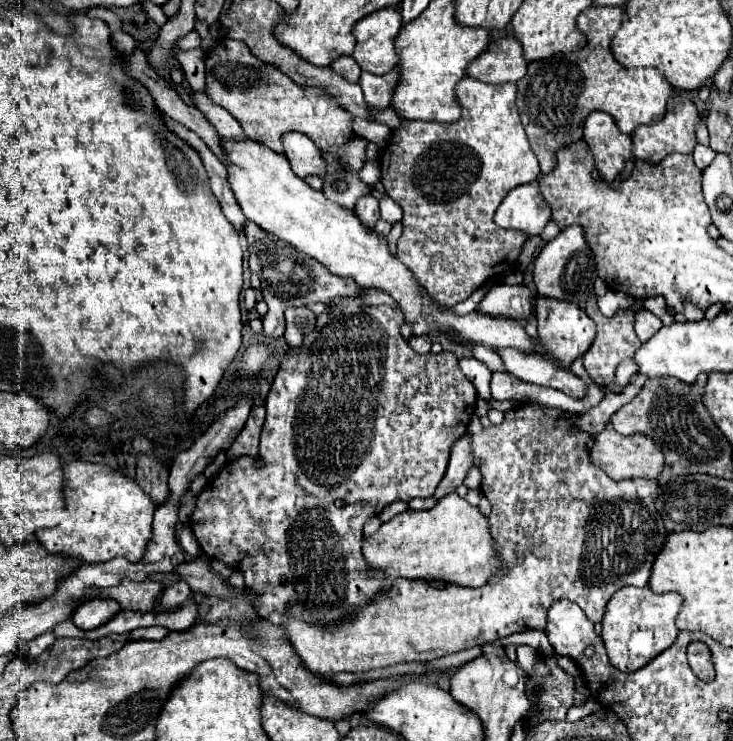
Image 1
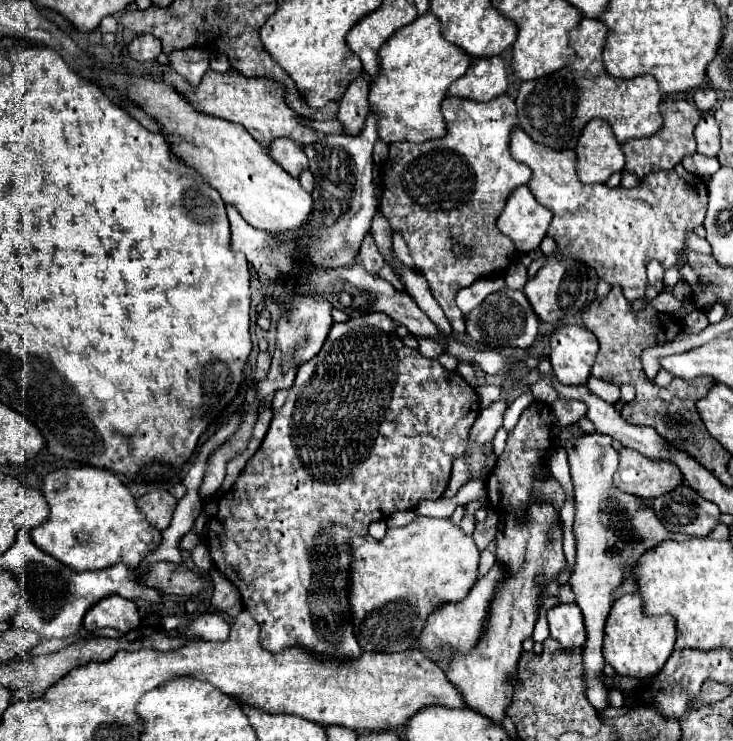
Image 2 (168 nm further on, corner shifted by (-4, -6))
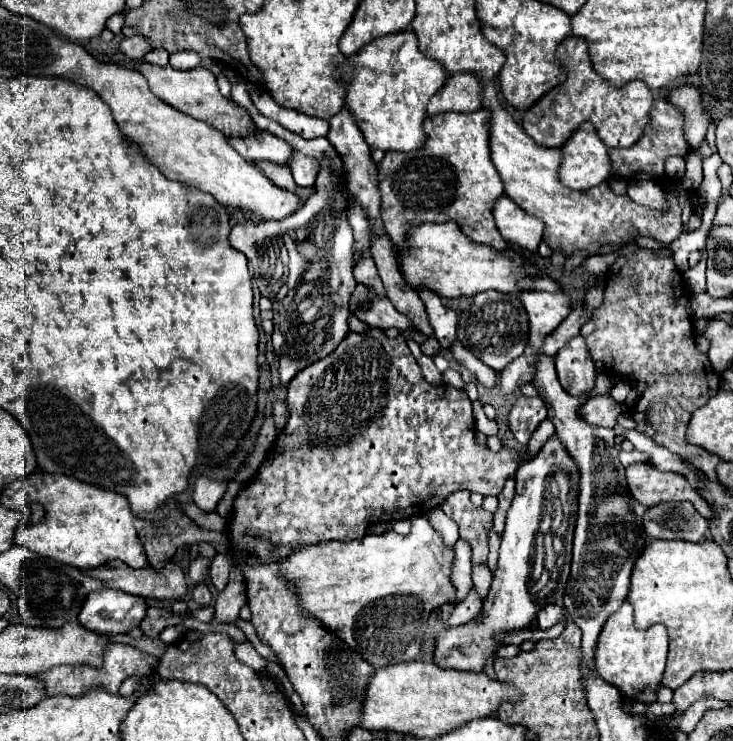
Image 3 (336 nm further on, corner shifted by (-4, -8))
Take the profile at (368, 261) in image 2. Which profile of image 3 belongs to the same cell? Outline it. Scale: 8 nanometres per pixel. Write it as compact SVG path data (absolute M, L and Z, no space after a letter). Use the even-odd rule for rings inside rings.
M362 258L354 266L354 278L356 278L358 284L370 286L376 294L382 294L384 296L384 286L380 282L380 276L378 276L378 270L376 270L376 264L372 262L372 258Z

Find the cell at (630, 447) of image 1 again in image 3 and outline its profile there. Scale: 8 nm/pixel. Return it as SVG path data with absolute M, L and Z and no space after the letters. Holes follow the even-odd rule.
M632 464L626 468L626 478L632 496L646 508L662 502L692 502L706 520L712 516L706 500L680 474L662 472L648 464Z

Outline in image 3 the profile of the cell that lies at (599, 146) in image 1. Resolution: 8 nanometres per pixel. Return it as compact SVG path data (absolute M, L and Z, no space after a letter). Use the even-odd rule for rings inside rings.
M590 122L580 124L560 150L562 166L558 168L558 176L564 186L582 192L598 186L610 176L608 148L600 142Z

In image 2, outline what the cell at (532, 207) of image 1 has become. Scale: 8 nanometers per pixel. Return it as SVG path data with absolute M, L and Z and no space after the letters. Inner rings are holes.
M520 186L510 194L496 226L516 244L520 252L530 252L540 246L550 220L552 212L532 196L528 186Z

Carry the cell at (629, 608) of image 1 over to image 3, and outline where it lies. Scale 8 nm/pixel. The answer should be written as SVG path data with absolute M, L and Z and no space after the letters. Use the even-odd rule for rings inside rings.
M624 602L618 612L614 612L596 642L596 652L594 652L594 666L598 674L616 686L622 694L644 702L652 704L656 702L656 692L662 682L664 666L666 666L666 656L668 656L668 634L662 624L656 624L648 630L638 630L634 626L632 618L632 606L630 602Z

